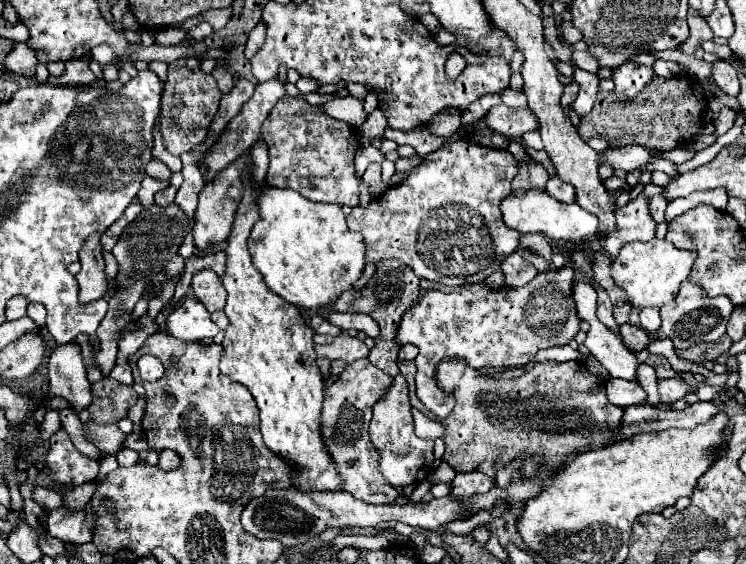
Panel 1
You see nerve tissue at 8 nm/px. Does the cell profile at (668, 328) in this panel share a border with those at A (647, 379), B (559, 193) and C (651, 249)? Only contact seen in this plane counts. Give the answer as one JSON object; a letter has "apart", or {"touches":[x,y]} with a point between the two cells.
{"A":"apart","B":"apart","C":{"touches":[676,296]}}

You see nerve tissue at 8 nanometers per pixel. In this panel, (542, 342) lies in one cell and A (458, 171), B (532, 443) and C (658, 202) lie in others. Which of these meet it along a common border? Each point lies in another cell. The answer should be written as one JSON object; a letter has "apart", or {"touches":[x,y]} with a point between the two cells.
{"A":{"touches":[469,286]},"B":{"touches":[453,407]},"C":"apart"}

